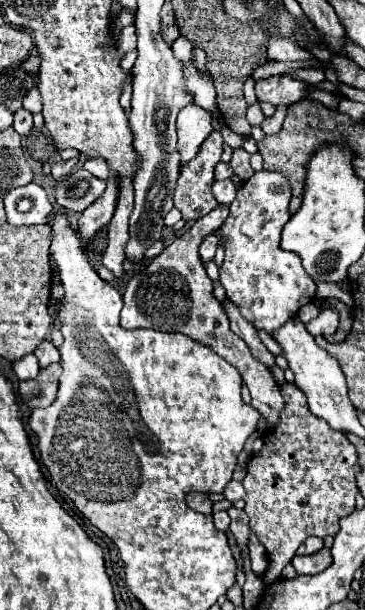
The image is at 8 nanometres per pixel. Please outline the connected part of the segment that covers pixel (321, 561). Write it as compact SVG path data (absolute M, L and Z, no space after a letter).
M321 548L319 552L315 552L311 556L295 556L291 560L293 568L299 574L309 574L309 576L323 572L325 568L331 566L331 562L333 562L333 558L331 558L331 550L329 548Z

